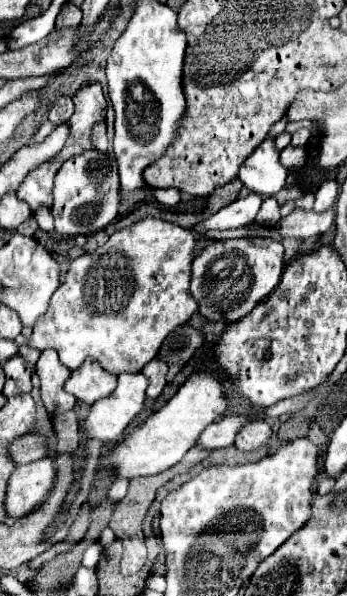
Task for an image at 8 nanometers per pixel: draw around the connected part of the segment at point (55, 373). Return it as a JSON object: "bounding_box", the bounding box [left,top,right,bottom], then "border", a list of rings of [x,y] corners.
{"bounding_box":[35,350,75,416],"border":[[[55,350],[41,352],[41,356],[35,364],[35,372],[41,380],[39,394],[41,394],[41,400],[49,412],[49,416],[69,412],[75,404],[75,398],[71,394],[63,392],[63,384],[69,378],[71,370],[61,364],[57,352]]]}

